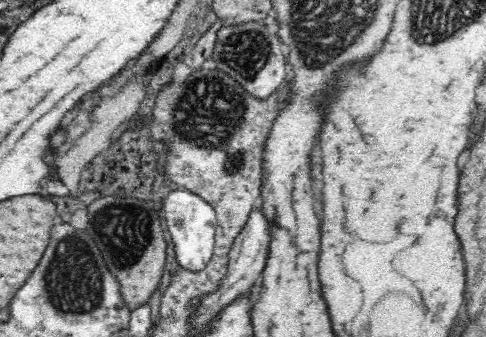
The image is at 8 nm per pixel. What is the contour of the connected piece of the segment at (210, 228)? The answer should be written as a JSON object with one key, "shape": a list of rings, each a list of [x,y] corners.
{"shape":[[[173,188],[171,194],[165,198],[165,216],[163,225],[173,237],[175,260],[183,271],[191,273],[202,272],[208,268],[214,254],[217,219],[215,209],[207,204],[199,195],[184,189]]]}

